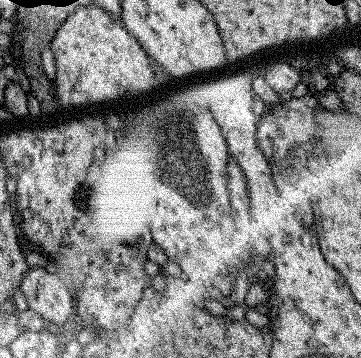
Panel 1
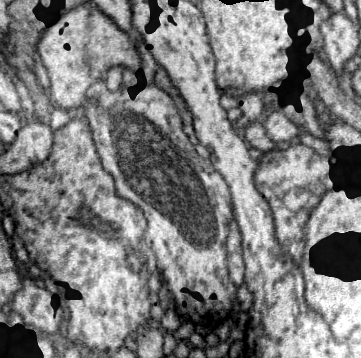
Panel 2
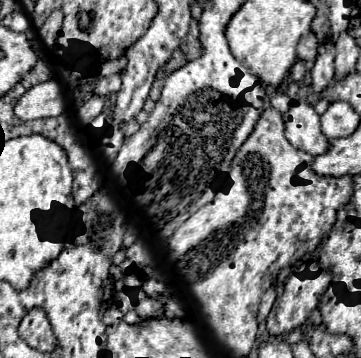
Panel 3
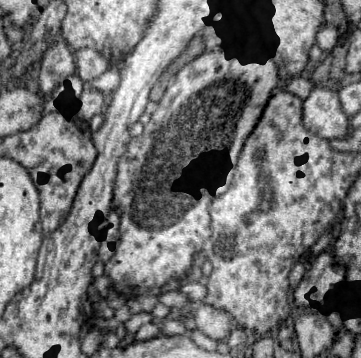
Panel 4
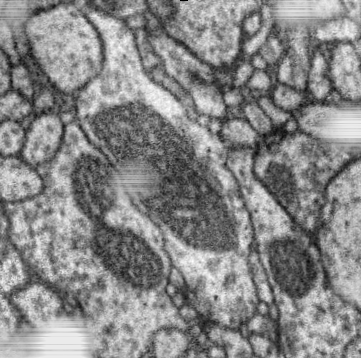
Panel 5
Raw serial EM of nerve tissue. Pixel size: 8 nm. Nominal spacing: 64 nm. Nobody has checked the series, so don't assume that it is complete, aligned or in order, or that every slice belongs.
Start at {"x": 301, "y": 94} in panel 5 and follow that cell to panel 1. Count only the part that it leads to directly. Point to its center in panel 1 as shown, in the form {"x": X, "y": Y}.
{"x": 282, "y": 77}

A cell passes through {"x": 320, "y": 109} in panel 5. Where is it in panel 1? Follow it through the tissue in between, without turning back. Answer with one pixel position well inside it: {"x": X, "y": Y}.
{"x": 359, "y": 99}

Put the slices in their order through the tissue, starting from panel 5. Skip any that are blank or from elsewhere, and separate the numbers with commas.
5, 3, 4, 2, 1

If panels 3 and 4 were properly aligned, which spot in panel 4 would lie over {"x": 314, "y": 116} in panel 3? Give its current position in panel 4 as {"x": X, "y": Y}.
{"x": 328, "y": 95}

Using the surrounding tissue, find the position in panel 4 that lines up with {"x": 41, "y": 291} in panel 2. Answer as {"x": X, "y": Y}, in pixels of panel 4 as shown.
{"x": 308, "y": 272}

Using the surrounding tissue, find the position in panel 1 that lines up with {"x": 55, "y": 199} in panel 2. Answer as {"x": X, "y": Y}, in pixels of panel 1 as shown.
{"x": 55, "y": 163}

